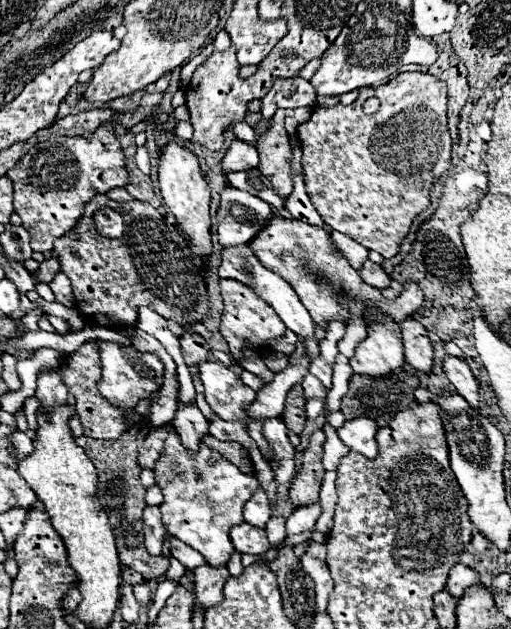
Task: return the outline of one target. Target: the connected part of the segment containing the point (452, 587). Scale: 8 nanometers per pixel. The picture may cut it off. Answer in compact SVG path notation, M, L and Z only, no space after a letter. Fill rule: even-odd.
M454 565L450 569L450 575L448 575L448 581L446 581L446 589L452 597L460 599L464 595L464 591L472 585L478 585L480 583L480 577L474 569L470 567L464 567L464 565Z

